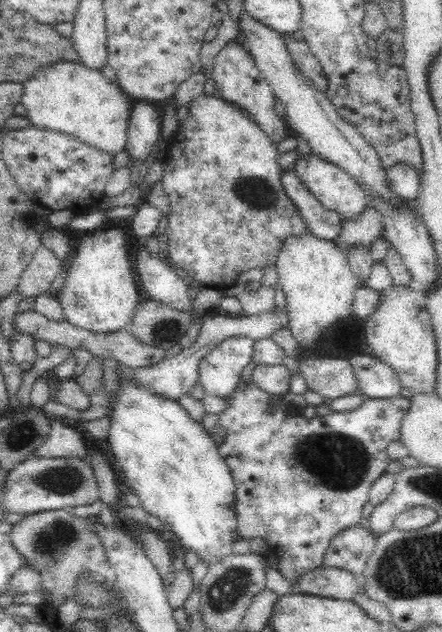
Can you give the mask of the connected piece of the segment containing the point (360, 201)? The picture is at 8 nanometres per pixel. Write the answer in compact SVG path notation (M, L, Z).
M309 153L304 157L299 156L294 171L309 189L312 196L326 210L339 214L343 221L355 220L365 212L365 208L368 206L365 191L339 166L329 163L321 157L313 155L313 153Z

